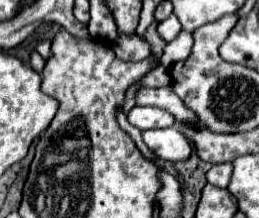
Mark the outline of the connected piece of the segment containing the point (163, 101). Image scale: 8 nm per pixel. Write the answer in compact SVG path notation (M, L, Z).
M164 86L164 88L140 88L136 92L134 100L136 100L136 106L158 106L158 108L170 112L180 122L200 126L194 112L188 112L188 108L182 104L182 100L178 100L178 96L174 96L170 86Z

